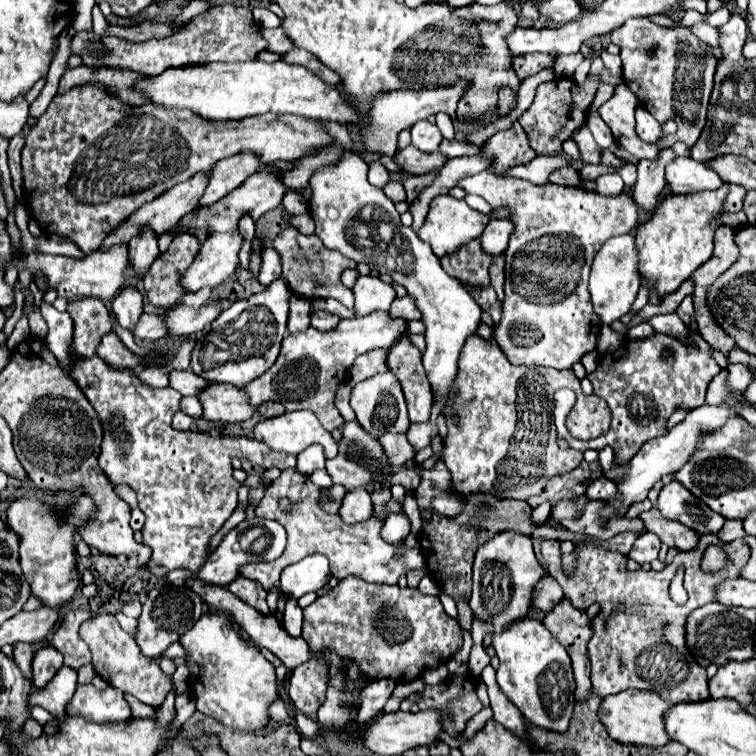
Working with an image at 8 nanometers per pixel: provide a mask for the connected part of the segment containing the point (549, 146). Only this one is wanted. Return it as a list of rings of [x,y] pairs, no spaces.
[[[603,71],[601,75],[587,75],[587,81],[583,85],[577,85],[575,81],[569,79],[555,79],[549,83],[541,83],[537,87],[537,95],[533,105],[519,117],[521,127],[525,129],[525,133],[529,135],[531,147],[537,151],[537,155],[555,155],[561,153],[561,143],[565,139],[569,139],[583,123],[587,117],[587,109],[593,101],[593,95],[597,91],[597,85],[605,81],[611,85],[619,85],[621,79],[611,77],[607,71]]]

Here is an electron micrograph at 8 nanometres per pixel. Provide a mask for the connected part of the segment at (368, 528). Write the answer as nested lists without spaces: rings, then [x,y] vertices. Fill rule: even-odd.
[[[285,469],[281,473],[281,477],[273,481],[273,485],[265,491],[265,497],[261,499],[255,513],[259,517],[265,517],[265,519],[275,519],[285,527],[287,547],[285,547],[285,553],[271,563],[249,563],[249,565],[241,567],[243,577],[259,581],[265,589],[271,589],[273,585],[279,587],[281,571],[287,565],[293,565],[293,563],[297,563],[303,557],[313,555],[313,553],[321,553],[329,559],[331,575],[339,581],[349,577],[349,575],[359,575],[369,583],[397,585],[399,577],[407,575],[407,571],[425,567],[425,559],[423,559],[423,553],[419,549],[405,549],[405,555],[401,559],[393,557],[397,545],[389,545],[381,539],[379,529],[381,529],[383,521],[375,519],[375,515],[363,523],[345,525],[339,515],[329,515],[329,513],[319,509],[319,505],[317,505],[319,497],[321,497],[319,487],[313,485],[311,479],[301,475],[297,469]],[[283,497],[287,497],[291,501],[289,511],[283,511],[279,507],[279,499],[283,499]]]

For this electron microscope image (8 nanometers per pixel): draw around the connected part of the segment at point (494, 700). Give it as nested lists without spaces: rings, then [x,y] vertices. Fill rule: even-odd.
[[[487,665],[481,673],[487,689],[489,689],[489,699],[491,699],[491,709],[493,709],[493,719],[497,719],[501,725],[505,725],[505,729],[509,729],[511,733],[515,733],[521,741],[529,743],[529,739],[525,737],[525,719],[519,713],[519,709],[503,695],[503,691],[499,689],[497,681],[495,681],[495,669],[491,665]]]

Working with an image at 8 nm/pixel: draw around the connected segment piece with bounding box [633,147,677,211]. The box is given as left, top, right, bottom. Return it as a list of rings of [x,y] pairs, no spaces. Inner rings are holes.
[[[673,147],[661,149],[657,155],[657,161],[639,161],[637,165],[637,183],[633,189],[633,199],[643,209],[651,211],[665,189],[665,165],[669,161],[675,161]]]

